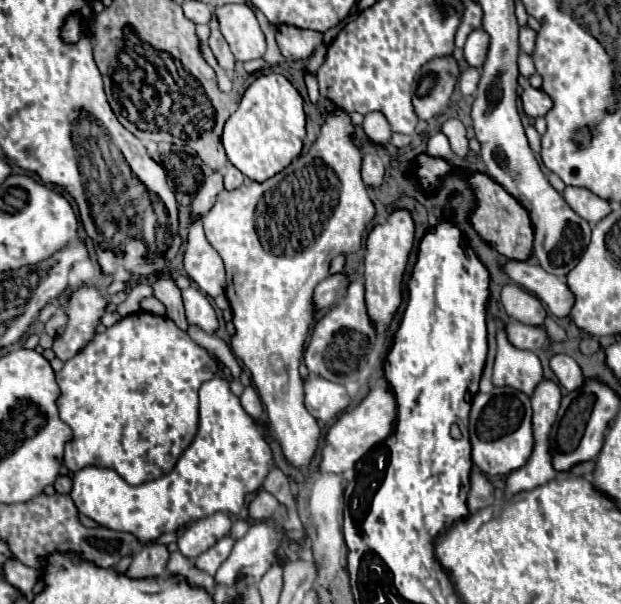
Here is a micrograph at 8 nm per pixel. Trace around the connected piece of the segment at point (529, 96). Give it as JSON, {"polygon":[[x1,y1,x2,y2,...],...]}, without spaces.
{"polygon":[[528,86,522,92,522,110,526,112,526,116,530,118,538,118,538,116,546,116,546,112,550,110,552,102,550,96,544,90,536,90,532,86]]}

